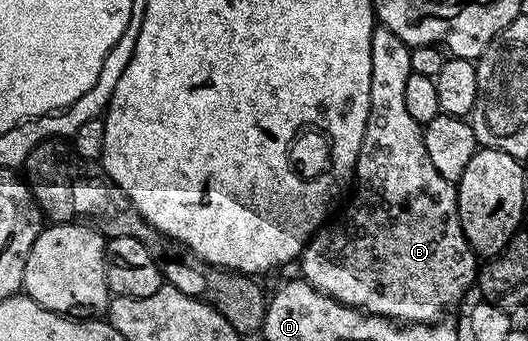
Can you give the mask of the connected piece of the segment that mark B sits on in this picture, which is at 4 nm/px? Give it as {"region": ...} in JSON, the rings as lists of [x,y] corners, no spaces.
{"region":[[[374,25],[371,36],[371,100],[367,112],[367,128],[363,128],[363,144],[359,148],[357,169],[355,171],[355,187],[357,195],[349,206],[349,211],[338,222],[330,221],[327,229],[322,228],[310,238],[305,250],[301,253],[299,267],[300,277],[310,282],[319,292],[331,296],[335,301],[342,302],[344,306],[354,306],[367,314],[378,314],[380,318],[392,318],[398,324],[432,324],[442,317],[444,310],[449,310],[465,293],[474,289],[479,269],[478,255],[469,247],[467,236],[463,232],[463,224],[459,220],[457,211],[457,187],[452,182],[443,180],[439,172],[435,172],[435,164],[431,164],[431,156],[427,156],[427,148],[423,144],[423,126],[407,113],[406,93],[407,76],[413,74],[411,68],[411,48],[395,32],[391,32],[383,25]]]}

